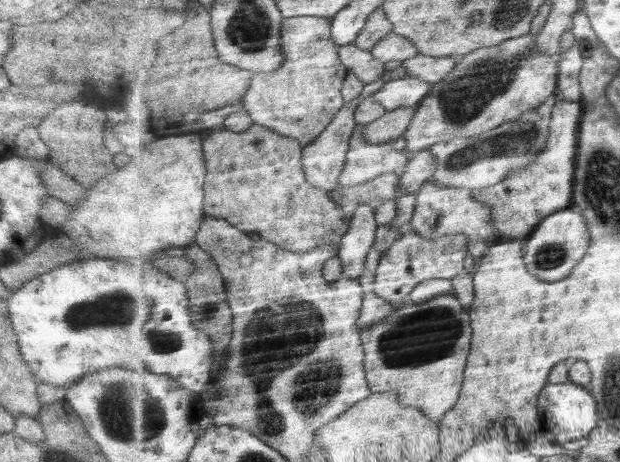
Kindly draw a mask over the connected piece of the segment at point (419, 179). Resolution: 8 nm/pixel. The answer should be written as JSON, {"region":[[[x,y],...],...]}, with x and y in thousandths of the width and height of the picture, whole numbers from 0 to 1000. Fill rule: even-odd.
{"region":[[[685,325],[671,333],[647,377],[644,409],[656,409],[663,418],[676,418],[681,403],[698,387],[708,366],[700,327]]]}

